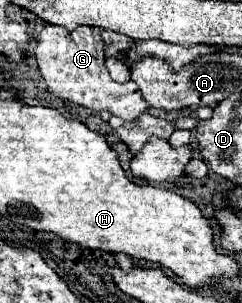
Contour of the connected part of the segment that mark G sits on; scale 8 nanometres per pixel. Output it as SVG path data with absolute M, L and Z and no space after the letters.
M44 24L44 28L40 30L40 34L36 38L34 56L38 60L42 78L48 84L48 90L58 98L86 106L94 112L110 110L114 116L118 116L122 120L134 120L144 110L152 110L154 116L162 116L162 118L172 118L172 120L178 118L178 112L154 110L154 108L146 106L138 86L134 86L132 80L126 82L126 86L122 86L110 78L110 74L104 66L102 40L90 26L78 26L76 30L64 30L62 26Z

